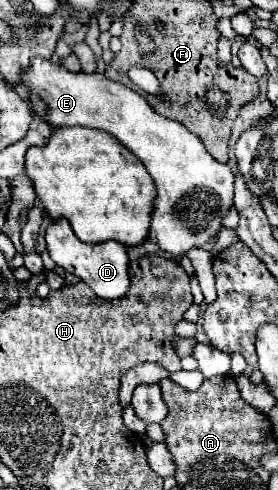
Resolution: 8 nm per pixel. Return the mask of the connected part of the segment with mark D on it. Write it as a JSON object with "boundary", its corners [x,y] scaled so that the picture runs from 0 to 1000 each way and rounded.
{"boundary":[[[216,445],[165,465],[165,510],[201,543],[230,547],[252,559],[273,559],[295,576],[309,576],[360,608],[439,608],[460,596],[468,563],[460,563],[460,518],[432,494],[374,494],[374,498],[309,498],[273,486],[245,449]]]}

